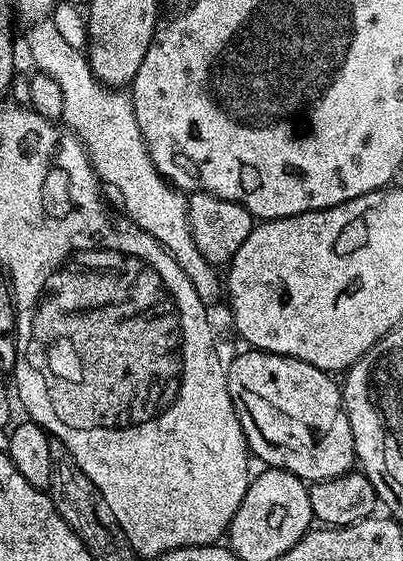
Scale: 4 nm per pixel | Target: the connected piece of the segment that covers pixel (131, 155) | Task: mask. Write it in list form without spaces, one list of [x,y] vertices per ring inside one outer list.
[[[48,18],[45,20],[40,20],[38,24],[32,24],[30,27],[26,29],[27,31],[27,52],[31,55],[31,60],[36,65],[34,66],[38,71],[44,72],[45,74],[49,74],[49,78],[53,78],[57,81],[57,86],[61,86],[61,99],[65,102],[65,110],[63,111],[63,119],[62,123],[66,125],[66,127],[70,128],[72,132],[75,133],[76,136],[79,137],[80,140],[83,141],[83,147],[87,150],[87,157],[91,159],[91,165],[95,168],[95,173],[99,176],[100,181],[104,185],[107,184],[111,188],[116,188],[119,191],[119,196],[123,199],[123,205],[121,205],[122,211],[126,213],[126,215],[130,216],[132,220],[134,220],[135,225],[141,230],[145,230],[150,236],[153,237],[157,243],[163,247],[166,252],[170,254],[171,257],[177,262],[177,266],[181,266],[181,270],[185,270],[185,278],[189,278],[189,282],[193,282],[193,290],[197,290],[197,294],[201,298],[201,302],[208,306],[214,306],[215,303],[218,302],[219,296],[221,300],[221,276],[215,270],[207,270],[211,272],[199,272],[199,264],[201,265],[201,257],[198,250],[195,248],[195,243],[193,242],[193,238],[191,237],[191,227],[189,226],[189,222],[187,221],[187,196],[184,195],[180,189],[168,184],[167,179],[157,170],[157,166],[153,162],[153,158],[149,154],[149,150],[145,146],[145,138],[141,134],[141,130],[137,126],[137,114],[133,110],[133,102],[131,101],[130,95],[126,91],[120,90],[118,88],[109,88],[106,84],[103,84],[98,80],[93,74],[93,70],[91,69],[91,63],[87,61],[86,55],[82,51],[79,52],[72,45],[72,41],[70,39],[66,39],[61,32],[63,30],[59,24],[54,24],[54,19]]]

